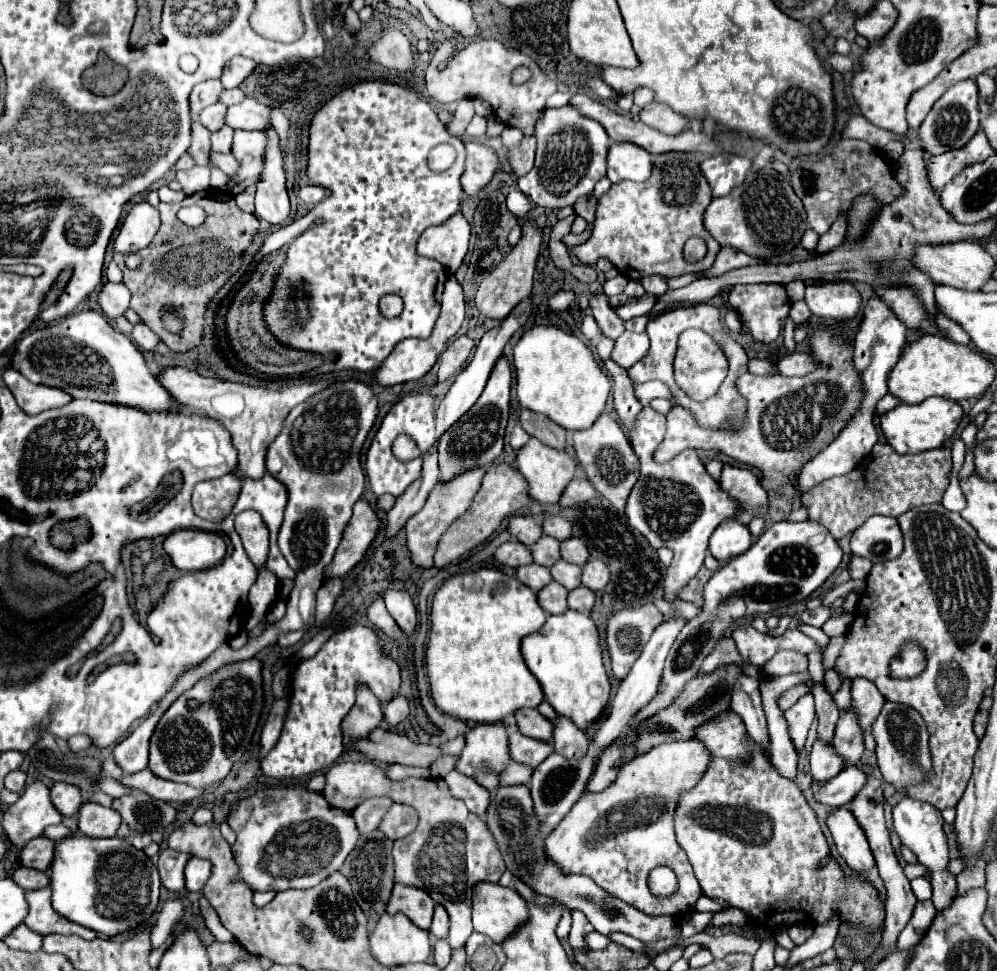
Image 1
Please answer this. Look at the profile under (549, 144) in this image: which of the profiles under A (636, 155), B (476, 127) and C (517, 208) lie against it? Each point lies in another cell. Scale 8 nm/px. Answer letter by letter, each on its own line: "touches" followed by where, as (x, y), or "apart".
A: touches (606, 159)
B: apart
C: touches (525, 195)

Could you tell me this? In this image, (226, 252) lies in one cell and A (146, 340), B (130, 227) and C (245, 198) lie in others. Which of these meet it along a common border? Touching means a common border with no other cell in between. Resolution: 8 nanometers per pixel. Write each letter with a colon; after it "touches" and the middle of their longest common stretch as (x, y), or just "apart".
A: touches (151, 329)
B: touches (156, 231)
C: touches (239, 207)

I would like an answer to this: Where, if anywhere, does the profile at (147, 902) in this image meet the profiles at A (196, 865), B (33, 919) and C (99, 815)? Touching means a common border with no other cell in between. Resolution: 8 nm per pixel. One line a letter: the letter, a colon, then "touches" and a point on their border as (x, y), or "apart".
A: apart
B: touches (67, 918)
C: touches (95, 837)

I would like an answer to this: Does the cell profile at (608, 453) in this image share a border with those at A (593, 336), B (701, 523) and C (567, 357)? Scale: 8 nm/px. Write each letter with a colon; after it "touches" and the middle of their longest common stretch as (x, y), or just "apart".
A: apart
B: touches (639, 470)
C: touches (590, 425)

